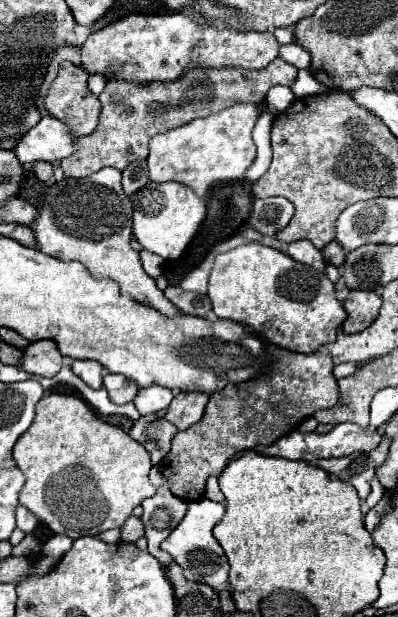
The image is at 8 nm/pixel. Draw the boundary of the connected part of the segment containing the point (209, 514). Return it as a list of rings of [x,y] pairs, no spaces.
[[[210,499],[192,501],[188,505],[188,513],[180,521],[180,525],[174,529],[174,533],[162,541],[162,551],[172,555],[172,559],[184,569],[184,577],[188,581],[210,585],[216,591],[228,585],[228,569],[230,569],[222,547],[212,535],[212,529],[224,517],[224,511],[226,507],[222,503],[212,503]]]

